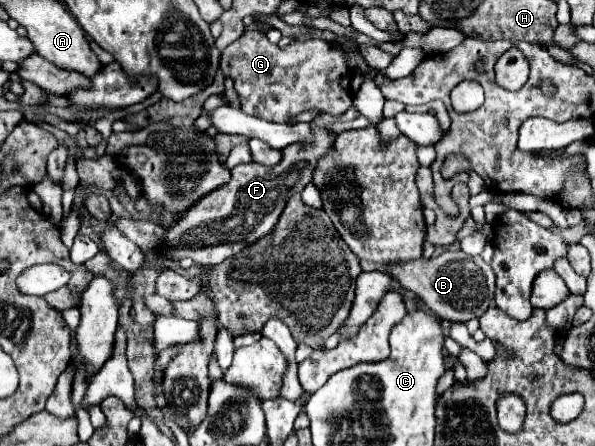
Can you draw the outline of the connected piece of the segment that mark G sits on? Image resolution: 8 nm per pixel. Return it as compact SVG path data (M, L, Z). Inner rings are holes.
M244 35L222 51L220 69L234 79L234 91L240 97L242 111L266 121L284 123L298 113L316 107L330 115L342 115L352 105L350 67L344 49L326 41L292 41L286 47L272 45L264 35ZM256 37L258 39L252 39ZM262 37L262 39L260 39Z

